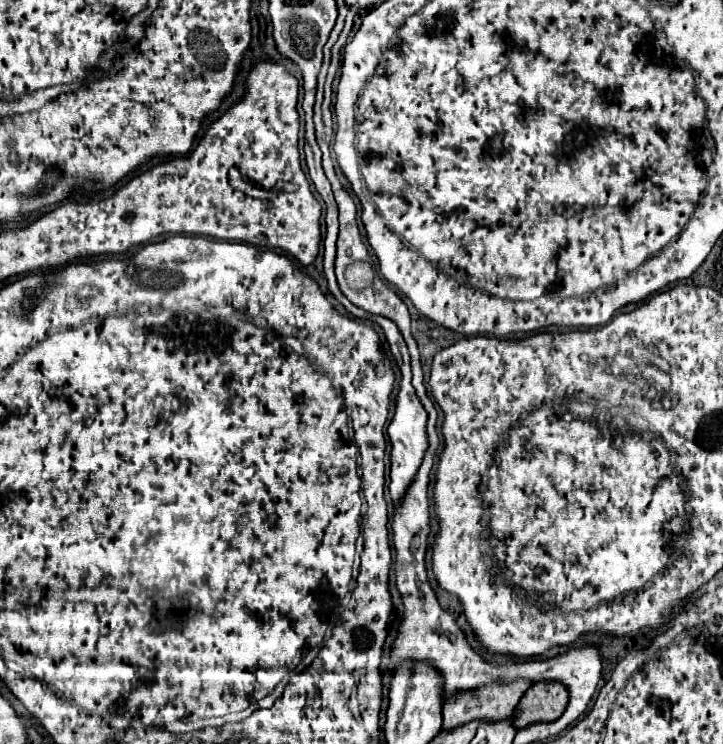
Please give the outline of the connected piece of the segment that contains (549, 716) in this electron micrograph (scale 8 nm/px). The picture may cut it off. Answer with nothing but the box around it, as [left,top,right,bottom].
[513,680,569,728]

